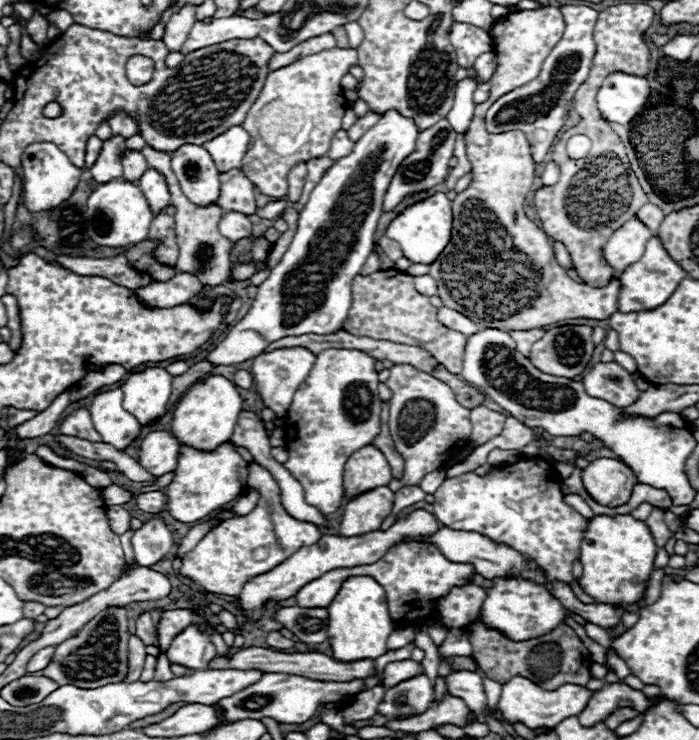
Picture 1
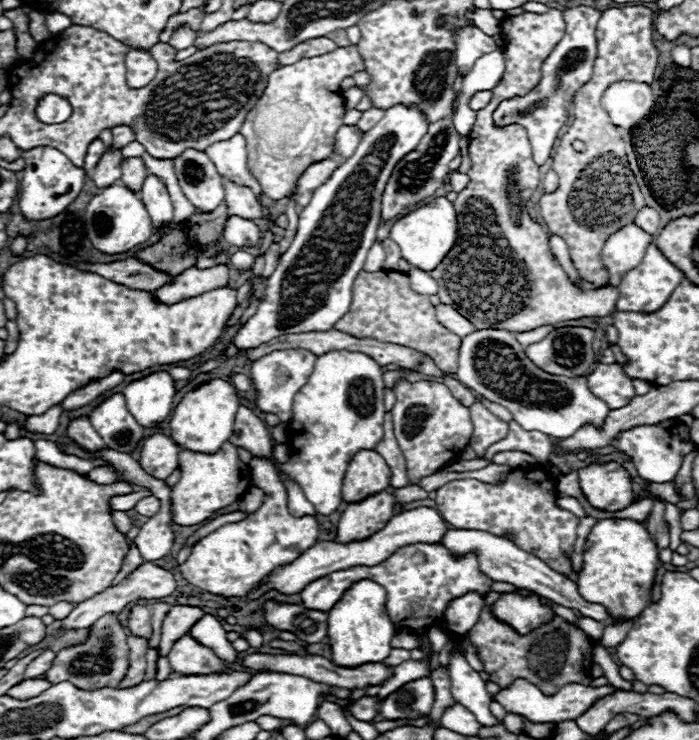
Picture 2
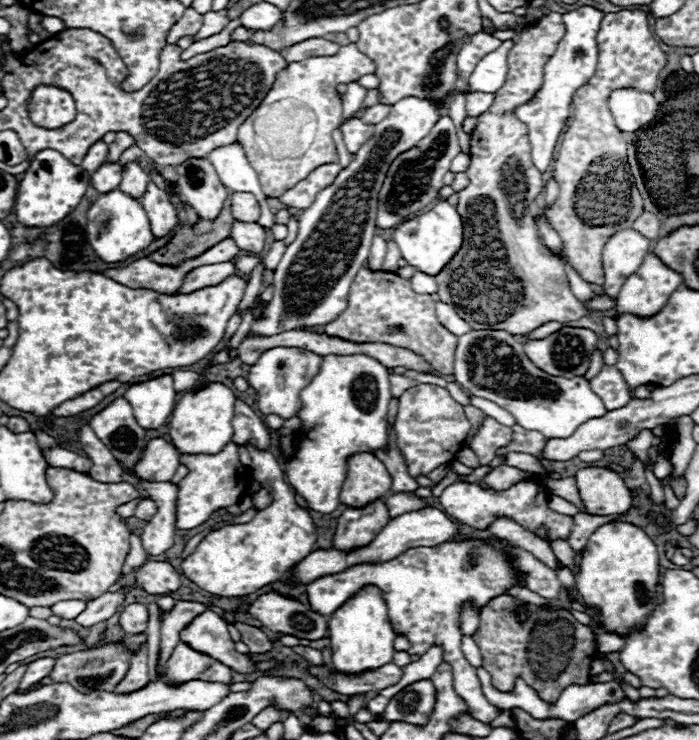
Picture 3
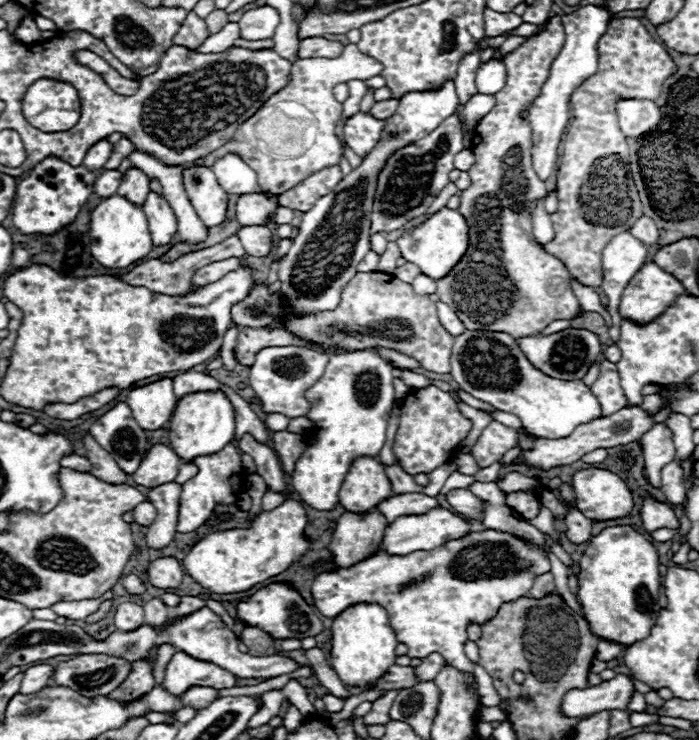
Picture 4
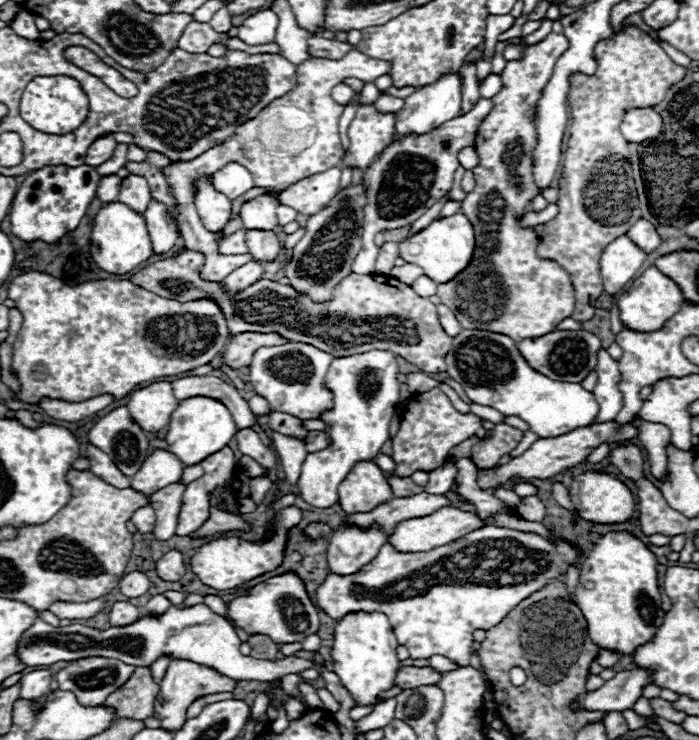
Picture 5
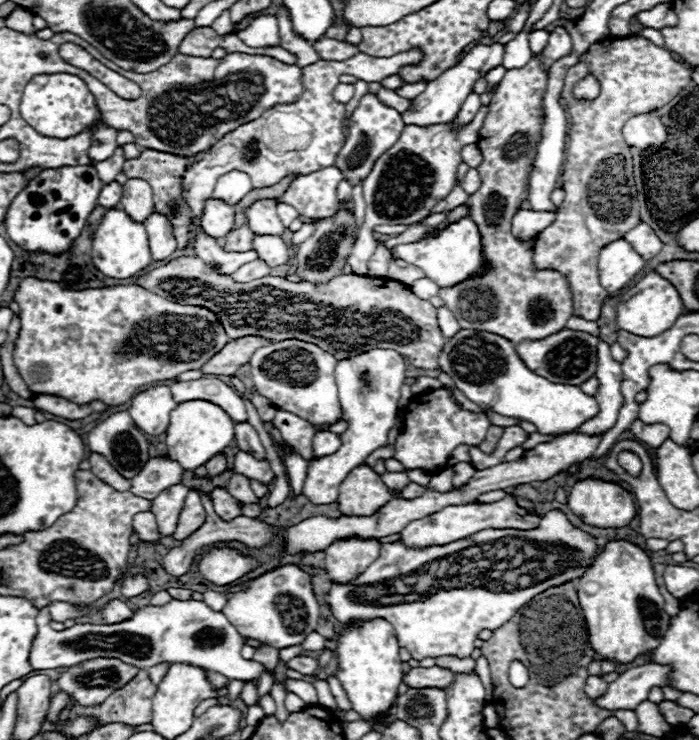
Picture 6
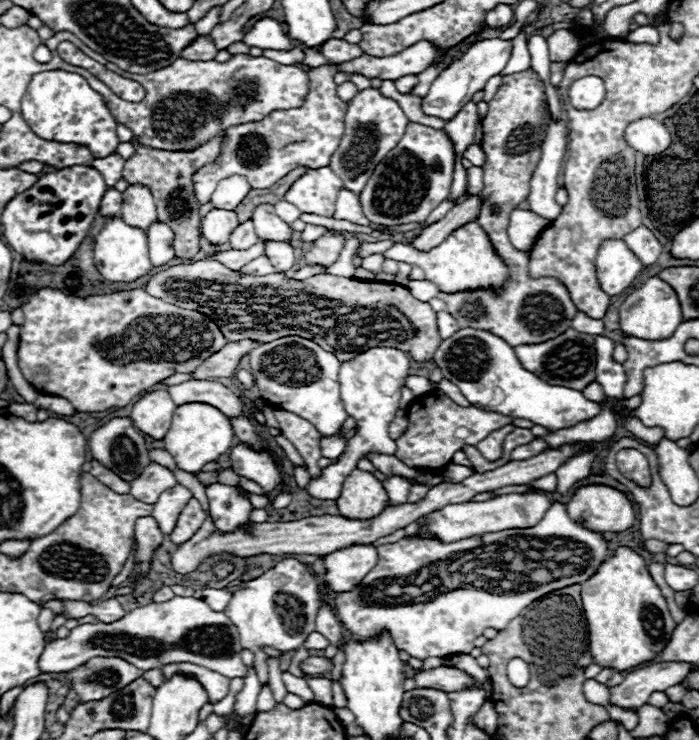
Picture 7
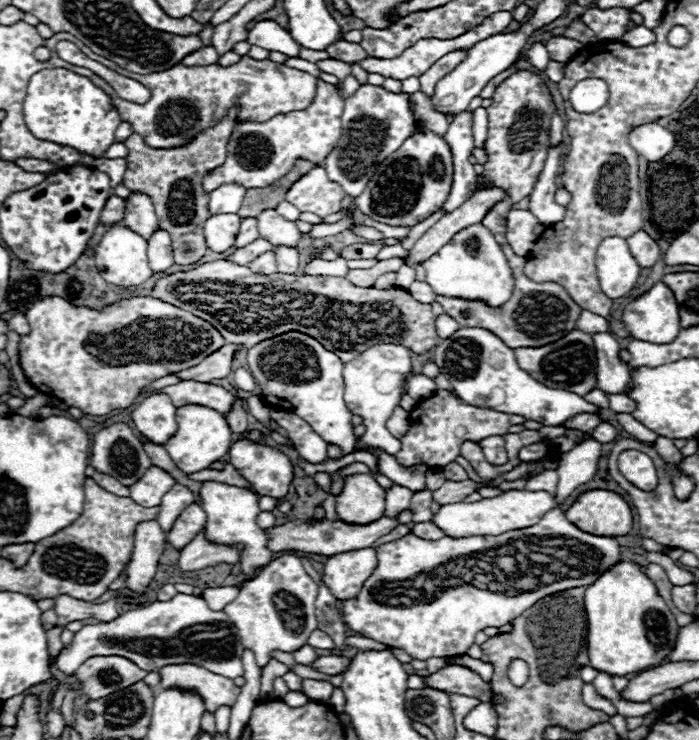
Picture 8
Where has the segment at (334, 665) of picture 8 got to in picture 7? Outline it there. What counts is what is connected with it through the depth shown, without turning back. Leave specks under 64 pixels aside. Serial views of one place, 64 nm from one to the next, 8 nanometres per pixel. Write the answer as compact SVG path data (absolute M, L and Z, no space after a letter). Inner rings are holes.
M310 656L308 660L300 664L300 670L308 674L326 674L326 672L332 672L332 668L334 668L334 662L328 658L320 658L320 656Z

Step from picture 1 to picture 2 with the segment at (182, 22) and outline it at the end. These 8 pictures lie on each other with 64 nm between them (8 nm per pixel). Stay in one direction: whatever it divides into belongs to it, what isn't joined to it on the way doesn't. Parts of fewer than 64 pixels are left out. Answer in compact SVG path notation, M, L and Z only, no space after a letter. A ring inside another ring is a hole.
M184 26L184 28L180 28L180 30L172 36L172 40L170 40L168 44L174 46L176 50L184 50L184 48L188 48L188 46L194 44L194 38L196 38L194 30L190 30L188 26Z

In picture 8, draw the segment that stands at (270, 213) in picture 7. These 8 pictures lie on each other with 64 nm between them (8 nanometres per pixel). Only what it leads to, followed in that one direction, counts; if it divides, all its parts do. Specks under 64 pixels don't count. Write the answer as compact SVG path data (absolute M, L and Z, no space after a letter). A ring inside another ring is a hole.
M264 210L260 212L260 236L264 236L274 246L290 246L296 248L300 244L302 232L298 230L296 222L290 222L282 218L276 210Z

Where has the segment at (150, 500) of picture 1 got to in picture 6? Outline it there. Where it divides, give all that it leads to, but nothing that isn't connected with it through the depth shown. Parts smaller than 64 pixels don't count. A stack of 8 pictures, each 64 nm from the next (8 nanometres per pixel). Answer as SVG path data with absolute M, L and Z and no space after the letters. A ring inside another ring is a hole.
M140 512L140 516L136 516L132 524L140 542L158 542L162 538L152 512Z

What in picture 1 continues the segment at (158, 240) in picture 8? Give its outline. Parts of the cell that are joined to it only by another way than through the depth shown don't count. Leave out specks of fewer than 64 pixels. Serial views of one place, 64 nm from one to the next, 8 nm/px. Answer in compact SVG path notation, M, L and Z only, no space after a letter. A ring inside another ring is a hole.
M148 168L144 172L144 176L138 180L138 186L144 192L154 216L170 206L170 192L168 192L166 180L164 180L164 176L160 176L160 172Z

